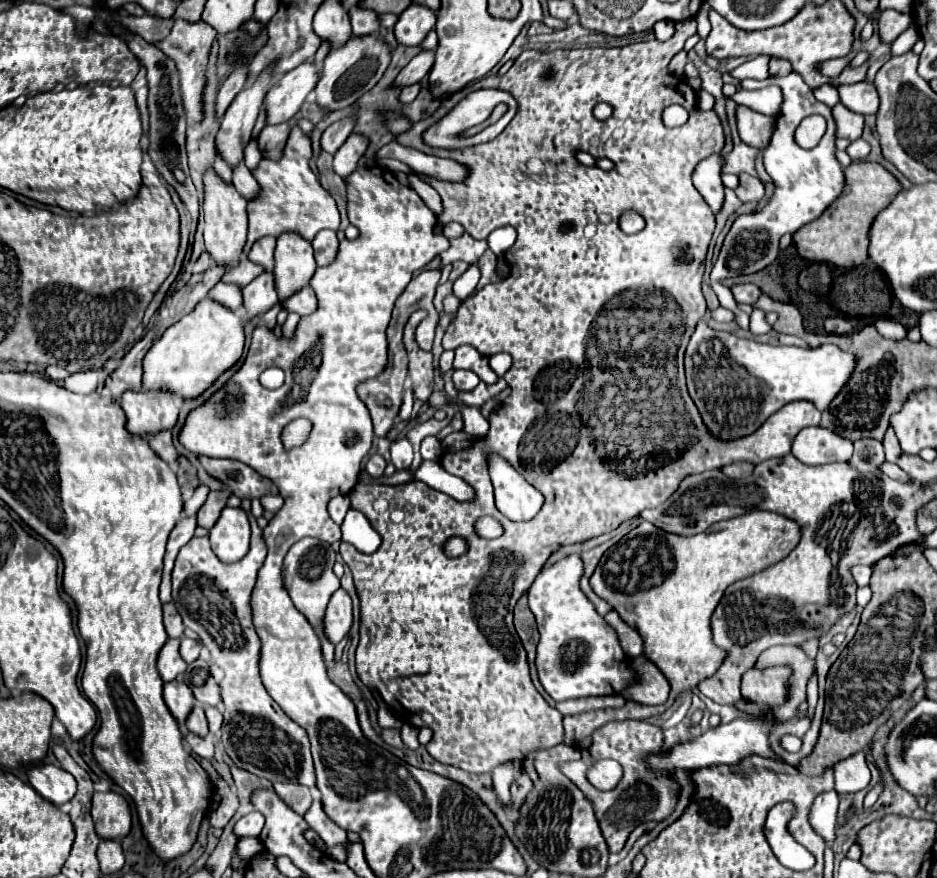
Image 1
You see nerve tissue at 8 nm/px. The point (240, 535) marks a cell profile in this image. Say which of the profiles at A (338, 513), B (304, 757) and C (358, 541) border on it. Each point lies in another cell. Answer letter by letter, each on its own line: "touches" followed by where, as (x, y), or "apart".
A: apart
B: touches (247, 547)
C: apart

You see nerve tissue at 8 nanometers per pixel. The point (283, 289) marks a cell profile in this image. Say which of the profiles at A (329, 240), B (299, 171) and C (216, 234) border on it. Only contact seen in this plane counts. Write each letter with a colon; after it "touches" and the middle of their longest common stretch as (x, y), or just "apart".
A: touches (313, 254)
B: touches (295, 232)
C: apart

